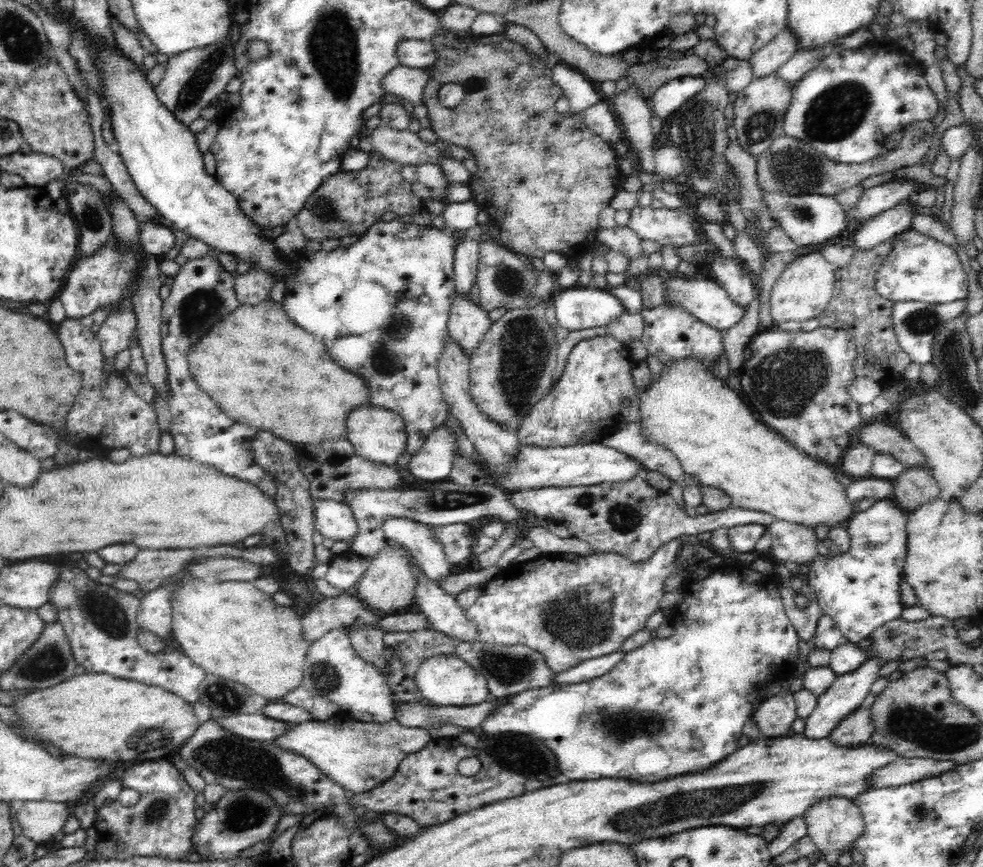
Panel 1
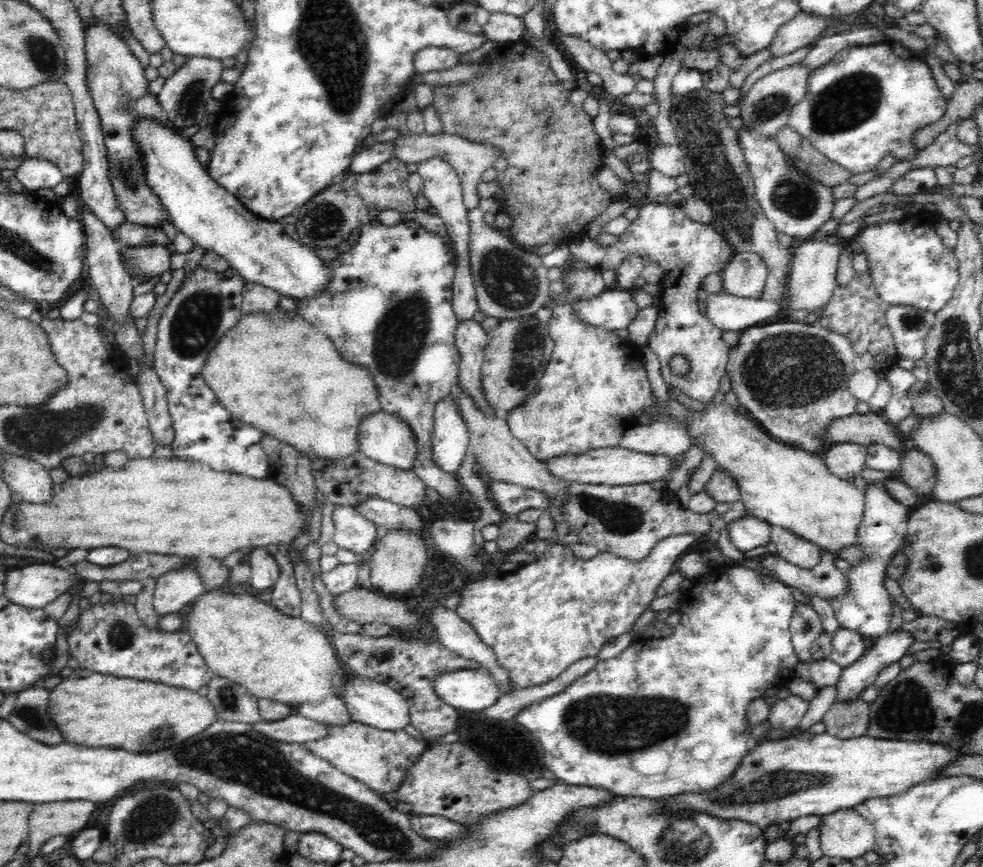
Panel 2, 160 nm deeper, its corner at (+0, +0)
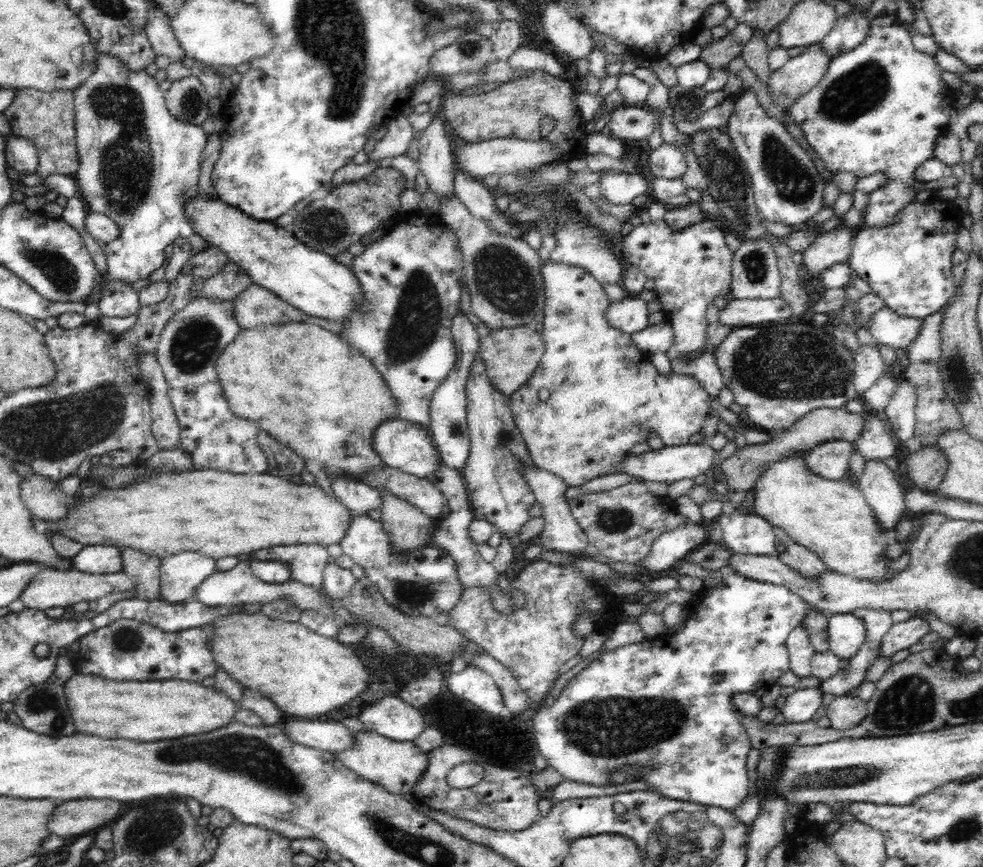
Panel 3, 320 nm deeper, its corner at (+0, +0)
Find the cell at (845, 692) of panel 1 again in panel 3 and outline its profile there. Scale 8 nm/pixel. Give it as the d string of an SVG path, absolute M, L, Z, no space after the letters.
M914 616L910 620L906 620L906 622L894 624L882 640L883 646L879 658L892 657L898 651L910 648L930 631L930 626L926 620Z

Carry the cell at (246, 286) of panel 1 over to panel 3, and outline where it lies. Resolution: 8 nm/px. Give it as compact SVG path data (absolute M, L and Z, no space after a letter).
M252 283L233 299L234 318L241 330L250 330L260 324L306 322L307 314L263 286Z

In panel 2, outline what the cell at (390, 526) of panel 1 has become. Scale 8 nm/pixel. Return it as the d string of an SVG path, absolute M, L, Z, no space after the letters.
M369 496L357 502L354 506L381 532L404 527L420 533L422 519L414 508L404 508L380 497Z

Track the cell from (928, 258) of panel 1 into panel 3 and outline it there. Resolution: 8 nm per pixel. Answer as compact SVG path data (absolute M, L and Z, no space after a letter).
M934 194L927 201L912 201L904 206L898 214L898 222L892 226L860 227L855 231L852 251L847 258L855 280L865 280L873 293L882 298L885 307L900 316L923 319L937 313L954 295L952 255L957 250L956 234L965 213L952 200L940 199Z

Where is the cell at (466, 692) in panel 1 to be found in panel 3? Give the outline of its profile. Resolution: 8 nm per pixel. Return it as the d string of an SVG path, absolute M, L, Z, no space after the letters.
M467 666L460 673L446 674L445 687L453 694L490 714L504 714L507 708L494 677L480 667Z

